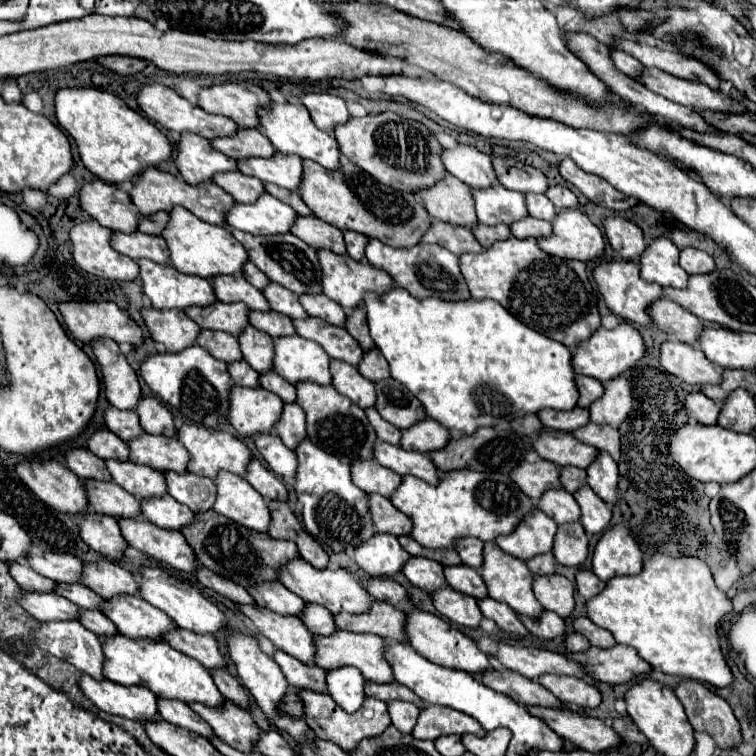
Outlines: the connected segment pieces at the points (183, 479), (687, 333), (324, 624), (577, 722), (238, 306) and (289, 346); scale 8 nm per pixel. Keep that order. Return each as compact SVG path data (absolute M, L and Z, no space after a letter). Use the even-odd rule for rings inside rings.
M165 472L165 480L169 496L189 506L193 512L205 512L213 508L213 500L217 498L217 488L211 478L203 478L191 472L185 474Z
M659 298L651 308L649 314L653 318L655 328L673 336L679 342L695 344L697 332L701 332L701 320L693 316L689 310L681 308L677 302L669 298Z
M307 604L305 612L301 614L301 620L315 636L331 636L339 630L337 624L333 624L333 614L317 604Z
M529 706L527 710L539 716L541 720L545 720L551 730L555 730L561 738L573 742L581 750L599 754L599 752L607 752L611 748L621 746L621 736L597 718L581 716L569 710L551 710L541 706L537 708Z
M215 302L213 306L207 308L187 308L185 314L193 318L201 328L207 330L221 330L229 332L233 336L239 336L247 326L249 326L249 308L241 302L233 304L223 304Z
M283 336L275 340L275 372L291 384L313 380L321 386L331 386L331 358L327 352L311 340L295 336Z

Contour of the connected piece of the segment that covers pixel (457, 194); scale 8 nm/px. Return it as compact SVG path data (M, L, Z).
M447 174L435 186L419 192L427 212L441 222L459 224L465 228L477 226L477 214L473 204L473 192L467 184L461 184L455 176Z

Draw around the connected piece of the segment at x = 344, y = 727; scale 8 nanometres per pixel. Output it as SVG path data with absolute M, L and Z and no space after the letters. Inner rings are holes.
M299 690L299 692L301 692L299 694L301 700L305 702L305 722L311 726L313 734L319 740L335 742L345 752L353 752L363 738L379 736L381 732L385 732L385 728L391 726L391 716L389 716L387 704L381 702L381 700L367 698L365 704L361 706L361 710L349 714L349 712L337 708L337 704L333 704L333 698L329 694L319 694L319 692L313 692L313 690Z

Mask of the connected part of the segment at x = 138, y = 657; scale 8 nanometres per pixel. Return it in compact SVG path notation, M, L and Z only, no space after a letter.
M123 634L113 638L101 638L101 642L103 642L103 652L107 656L107 664L103 670L111 682L125 686L145 686L157 698L165 698L165 700L181 700L185 704L199 702L209 708L225 706L225 698L221 698L219 688L215 688L209 670L201 668L197 660L189 660L189 656L171 648L169 644L153 642L153 640L129 640Z

